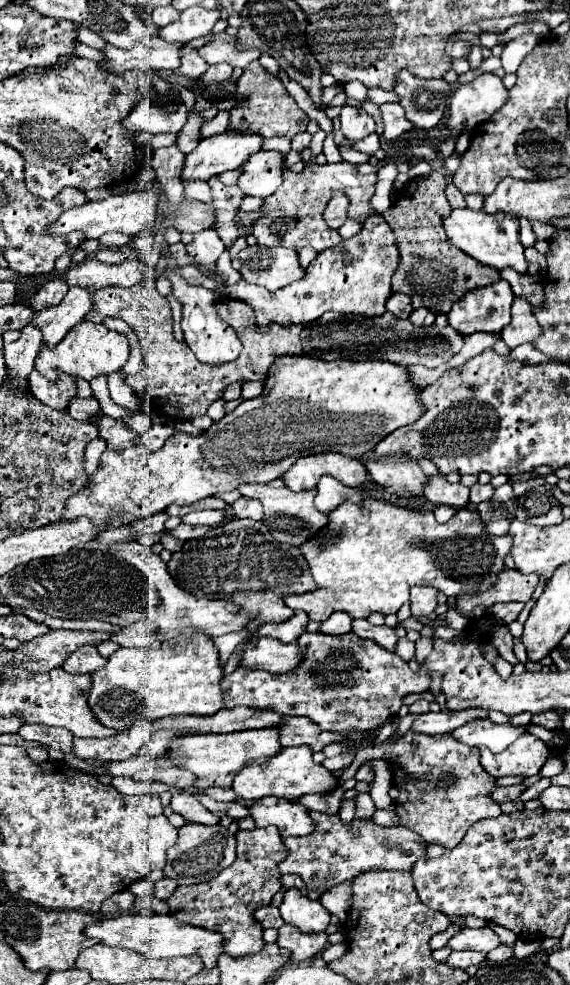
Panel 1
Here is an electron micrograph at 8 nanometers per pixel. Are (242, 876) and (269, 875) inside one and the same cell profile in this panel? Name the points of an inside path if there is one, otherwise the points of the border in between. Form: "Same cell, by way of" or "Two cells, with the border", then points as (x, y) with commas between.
Same cell, by way of (256, 873)

